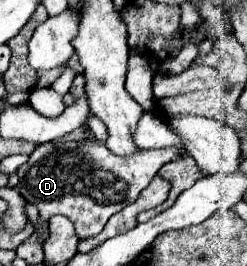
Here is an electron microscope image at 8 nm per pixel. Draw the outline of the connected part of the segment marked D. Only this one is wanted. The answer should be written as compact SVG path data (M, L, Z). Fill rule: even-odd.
M99 140L47 142L39 144L29 162L19 168L19 192L27 202L33 202L39 208L43 224L49 224L53 216L67 216L79 238L91 238L103 230L113 214L135 202L159 168L177 156L181 156L177 148L163 148L141 150L135 158L119 158Z

